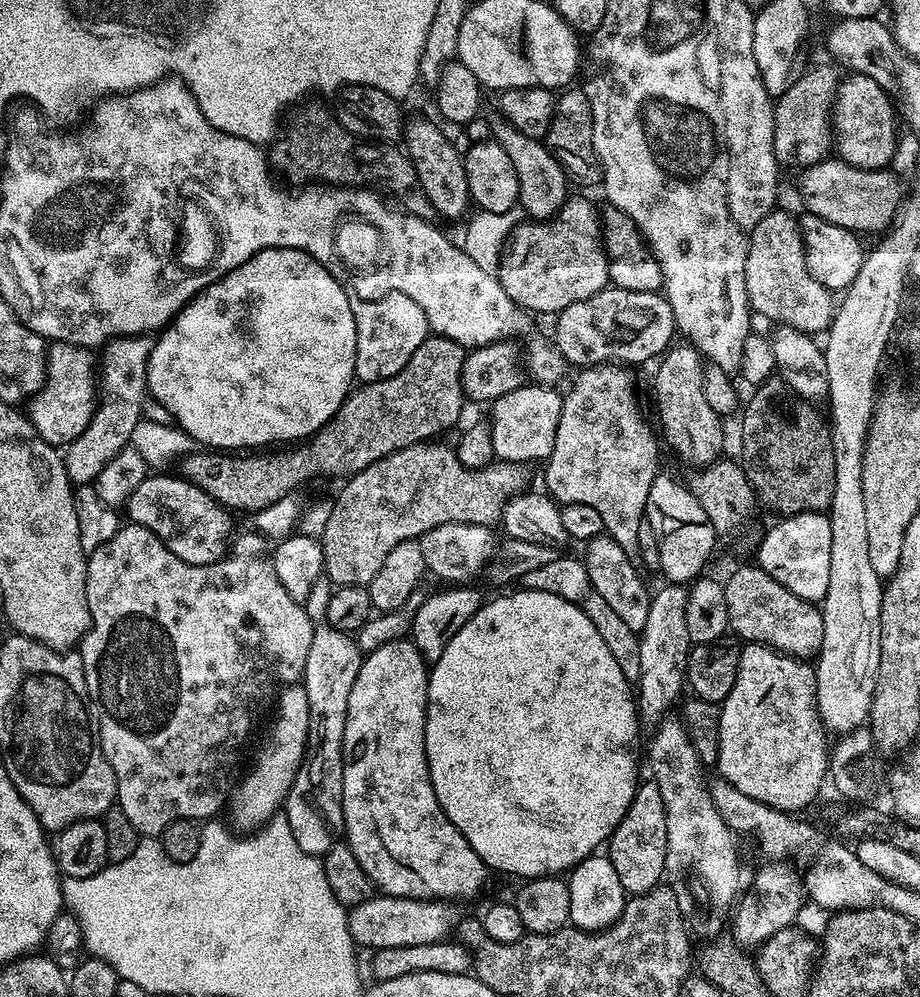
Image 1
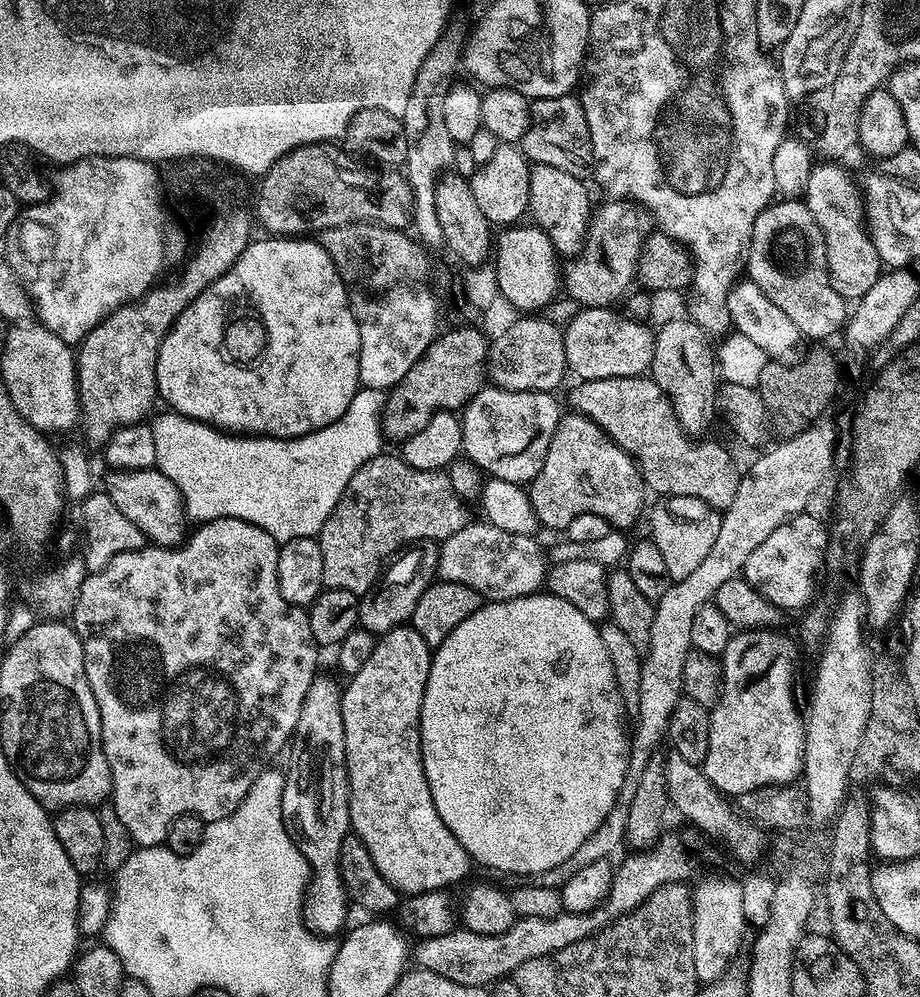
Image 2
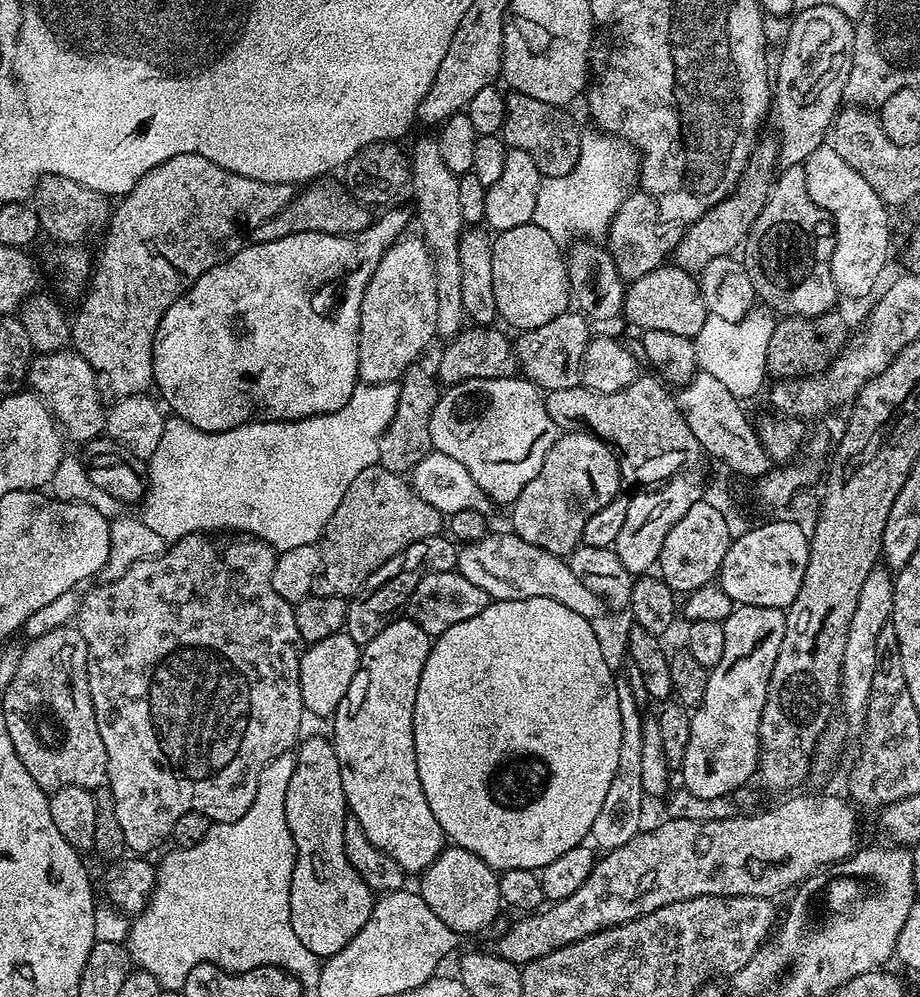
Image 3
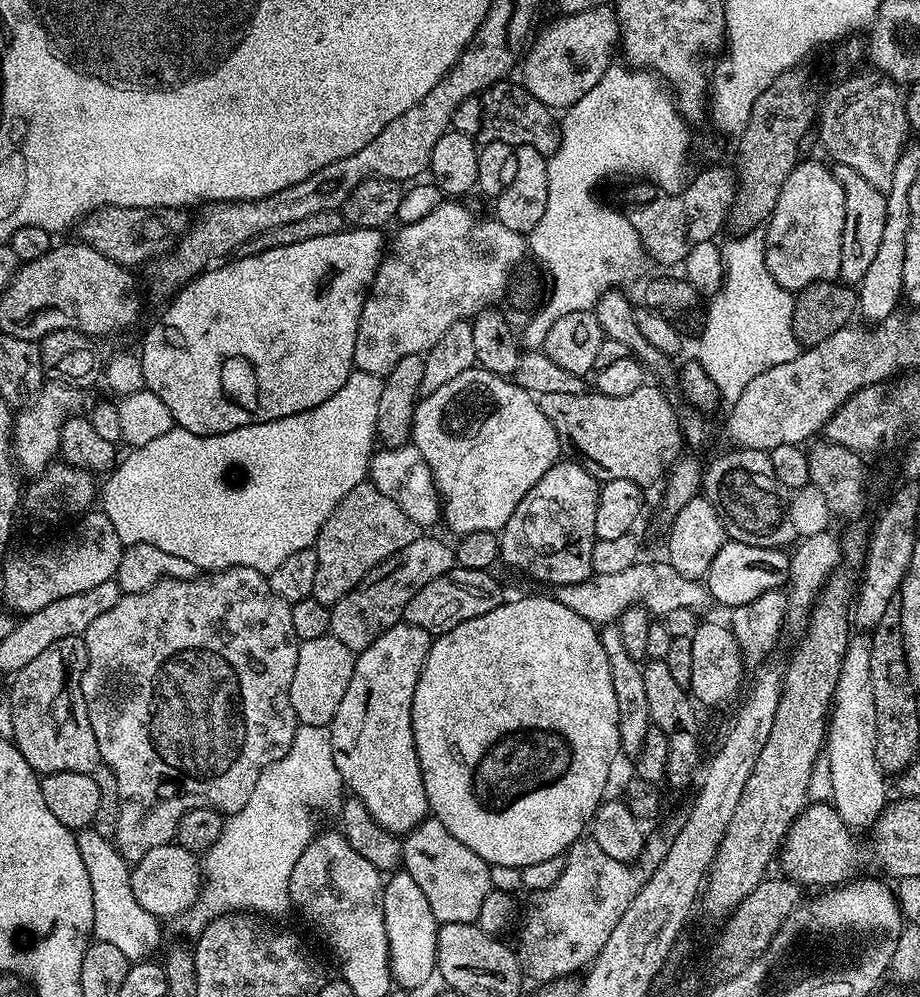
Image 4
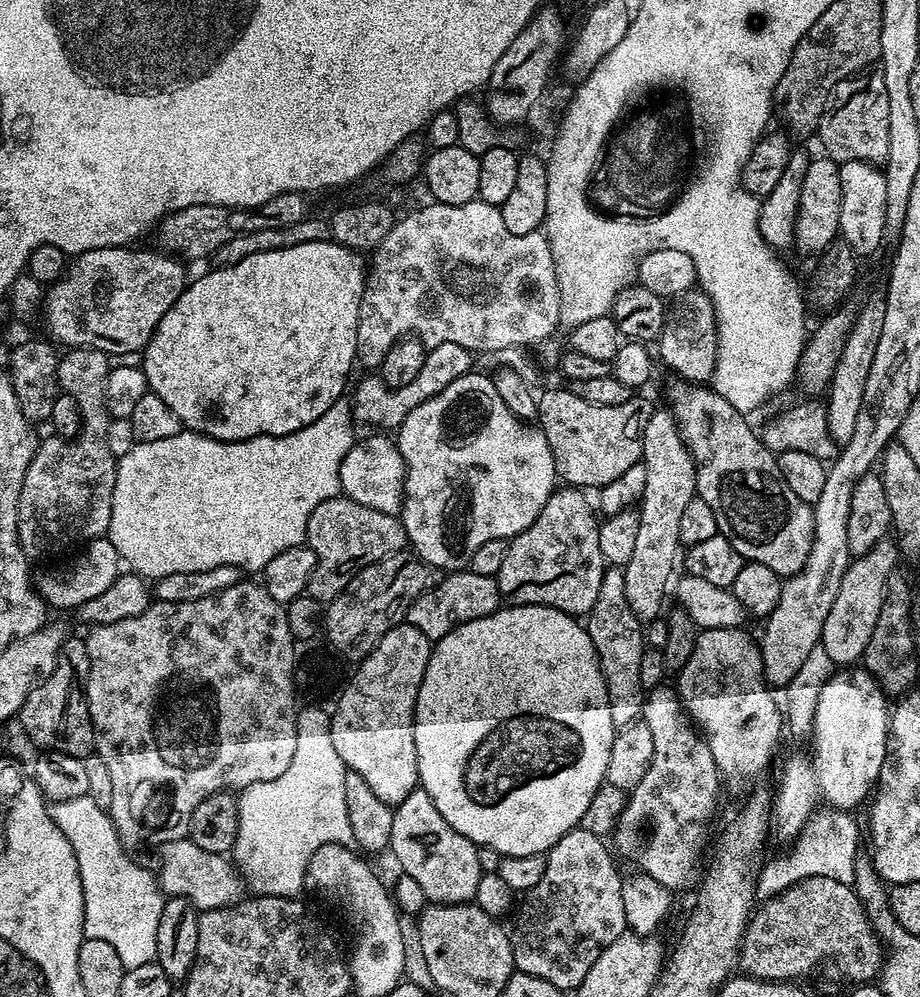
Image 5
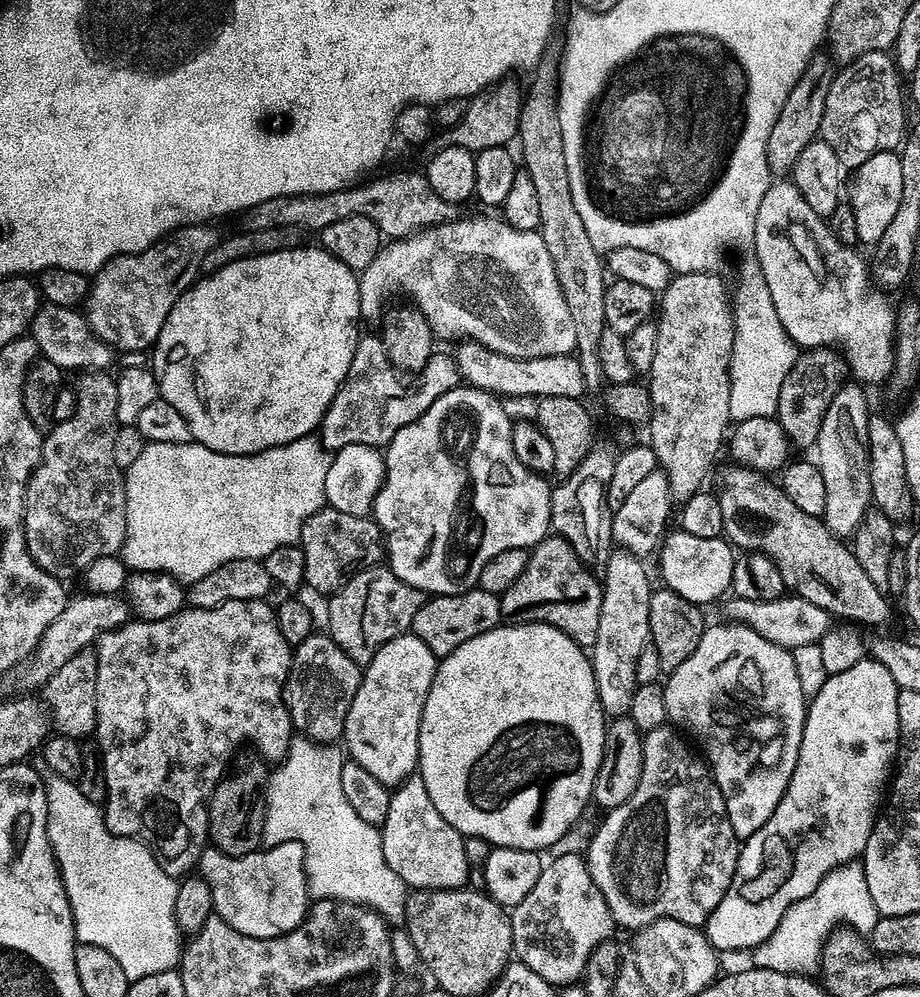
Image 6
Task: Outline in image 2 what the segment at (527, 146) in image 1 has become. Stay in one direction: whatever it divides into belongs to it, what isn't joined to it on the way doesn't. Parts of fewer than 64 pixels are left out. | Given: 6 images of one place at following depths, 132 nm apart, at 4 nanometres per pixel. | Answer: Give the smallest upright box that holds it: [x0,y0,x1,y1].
[528,164,594,258]

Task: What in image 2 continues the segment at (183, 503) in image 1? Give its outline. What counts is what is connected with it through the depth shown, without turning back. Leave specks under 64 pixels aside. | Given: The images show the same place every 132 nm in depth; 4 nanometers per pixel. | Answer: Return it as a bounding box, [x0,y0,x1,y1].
[103,468,186,548]

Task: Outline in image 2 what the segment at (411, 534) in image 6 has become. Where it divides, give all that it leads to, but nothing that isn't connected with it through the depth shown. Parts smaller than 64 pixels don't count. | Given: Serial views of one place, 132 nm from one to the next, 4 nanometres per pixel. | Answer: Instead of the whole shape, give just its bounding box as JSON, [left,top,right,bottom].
[459,386,562,485]

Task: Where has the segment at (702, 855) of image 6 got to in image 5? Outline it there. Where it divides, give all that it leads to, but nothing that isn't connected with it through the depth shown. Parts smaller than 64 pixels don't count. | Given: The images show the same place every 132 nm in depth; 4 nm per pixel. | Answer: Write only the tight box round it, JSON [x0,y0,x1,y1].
[614,687,722,890]

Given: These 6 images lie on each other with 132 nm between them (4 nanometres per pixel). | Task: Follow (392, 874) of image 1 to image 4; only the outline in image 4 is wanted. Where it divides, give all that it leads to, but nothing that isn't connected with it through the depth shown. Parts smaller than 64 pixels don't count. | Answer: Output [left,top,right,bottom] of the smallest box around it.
[330,622,433,834]

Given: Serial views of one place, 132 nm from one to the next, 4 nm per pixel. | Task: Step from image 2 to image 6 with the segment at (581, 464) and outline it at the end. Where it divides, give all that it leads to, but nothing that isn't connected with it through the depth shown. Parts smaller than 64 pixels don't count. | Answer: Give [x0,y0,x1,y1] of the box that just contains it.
[500,534,604,649]

